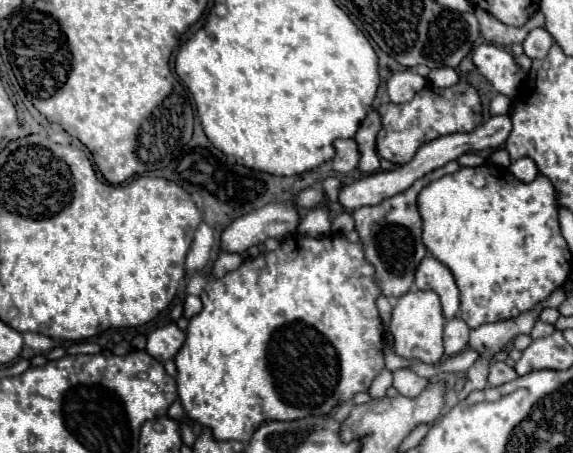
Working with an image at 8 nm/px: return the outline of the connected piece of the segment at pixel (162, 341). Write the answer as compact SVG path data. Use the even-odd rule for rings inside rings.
M168 324L162 326L158 330L154 330L148 336L148 344L146 344L146 352L152 358L158 358L158 362L166 362L170 358L176 356L176 352L182 348L186 334L176 326L176 324Z

